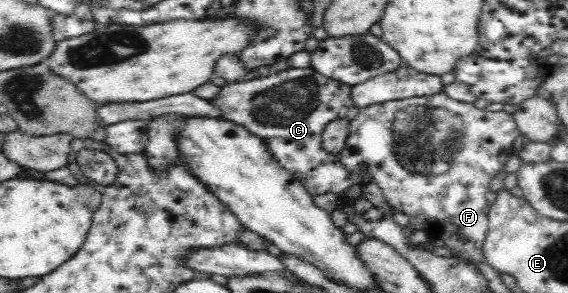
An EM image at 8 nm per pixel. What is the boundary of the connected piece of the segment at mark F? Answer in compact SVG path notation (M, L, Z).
M442 91L436 95L372 103L362 108L350 120L348 139L339 156L352 173L362 175L366 169L383 192L386 203L394 211L408 215L408 225L414 231L425 231L430 241L441 239L452 255L478 263L485 262L483 245L489 230L486 193L490 191L490 181L514 153L512 143L521 134L513 114L477 108L472 103L452 99Z

